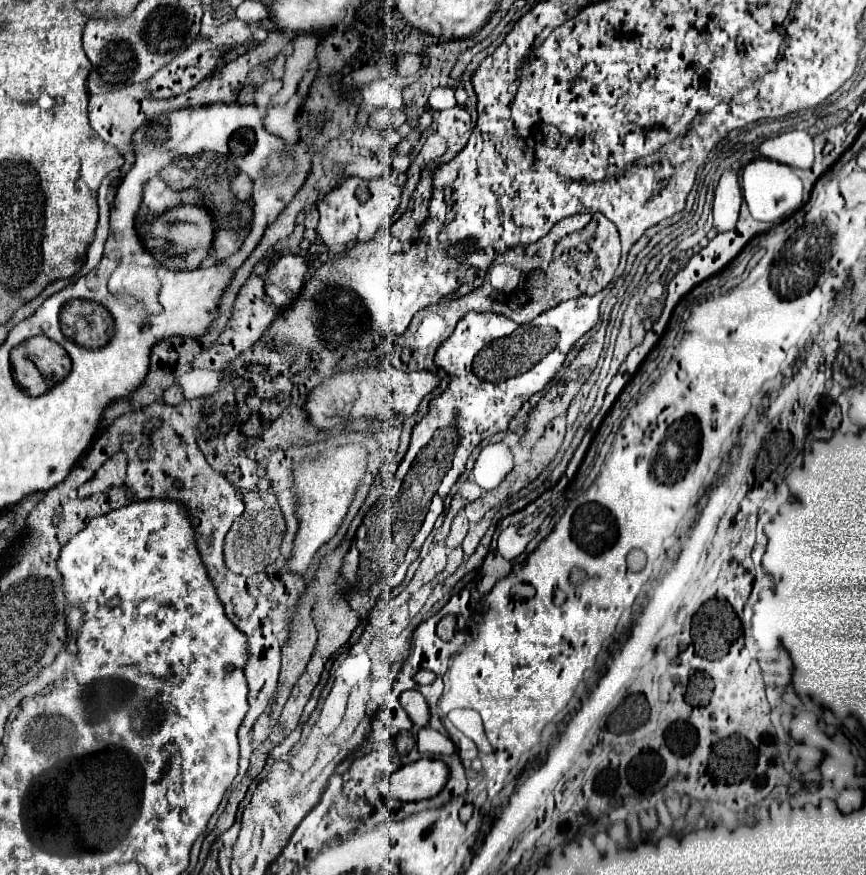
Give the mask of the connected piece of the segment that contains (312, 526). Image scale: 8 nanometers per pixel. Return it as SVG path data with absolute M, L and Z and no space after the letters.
M351 443L345 447L335 447L323 453L317 461L303 461L295 469L295 491L299 497L297 503L297 517L299 517L299 531L295 539L295 549L289 559L287 571L303 575L305 569L311 565L313 555L317 549L327 543L339 529L347 509L355 497L355 489L366 472L368 452L365 447Z

